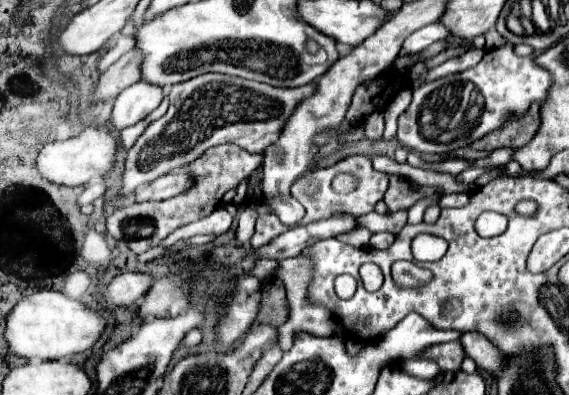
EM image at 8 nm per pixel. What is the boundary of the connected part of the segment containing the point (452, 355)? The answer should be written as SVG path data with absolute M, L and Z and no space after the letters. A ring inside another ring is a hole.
M448 342L448 344L438 344L436 348L430 348L424 354L424 358L436 360L442 372L458 372L466 358L466 352L460 342Z

